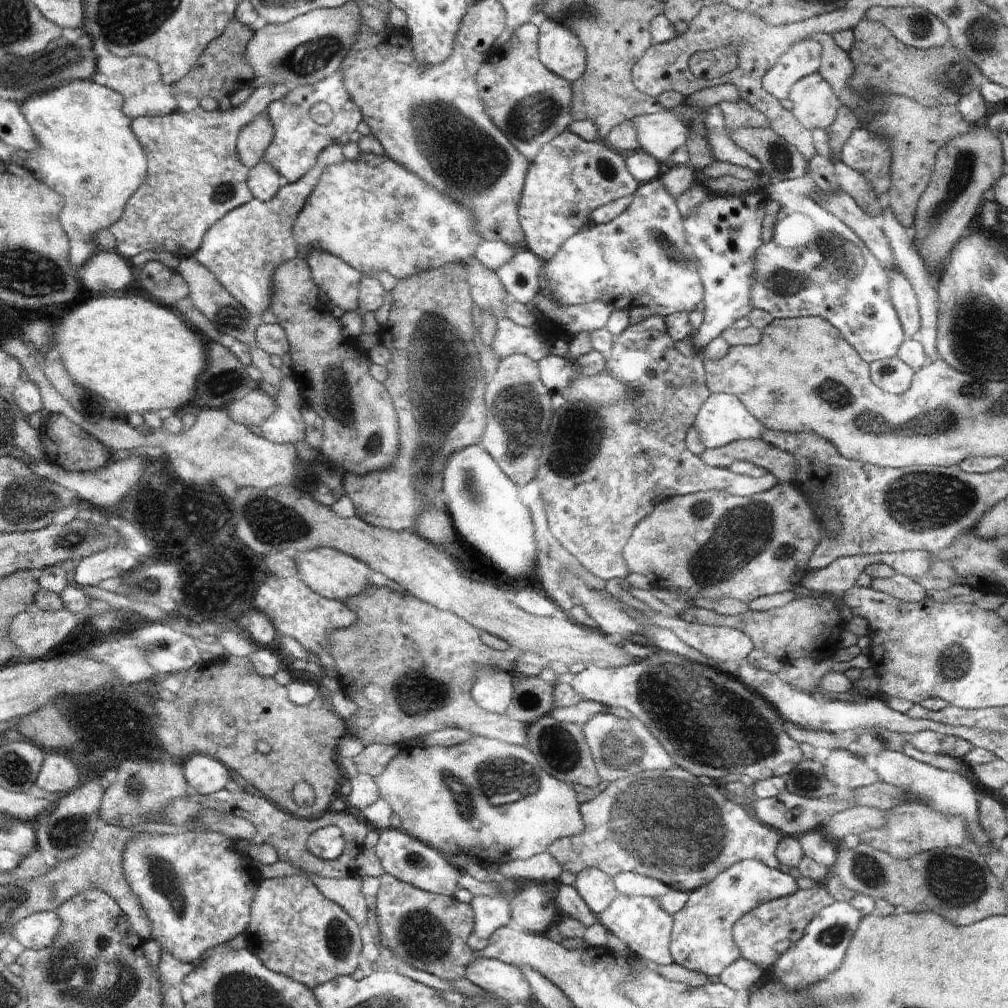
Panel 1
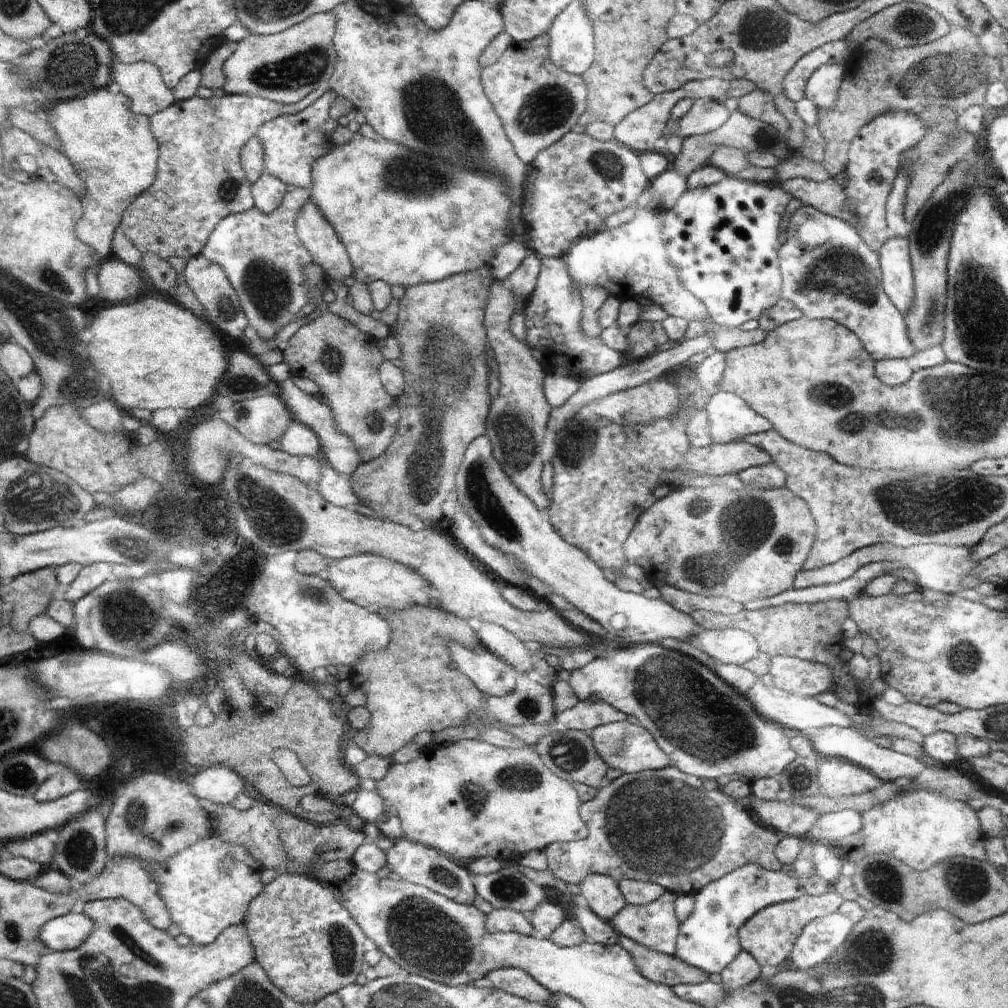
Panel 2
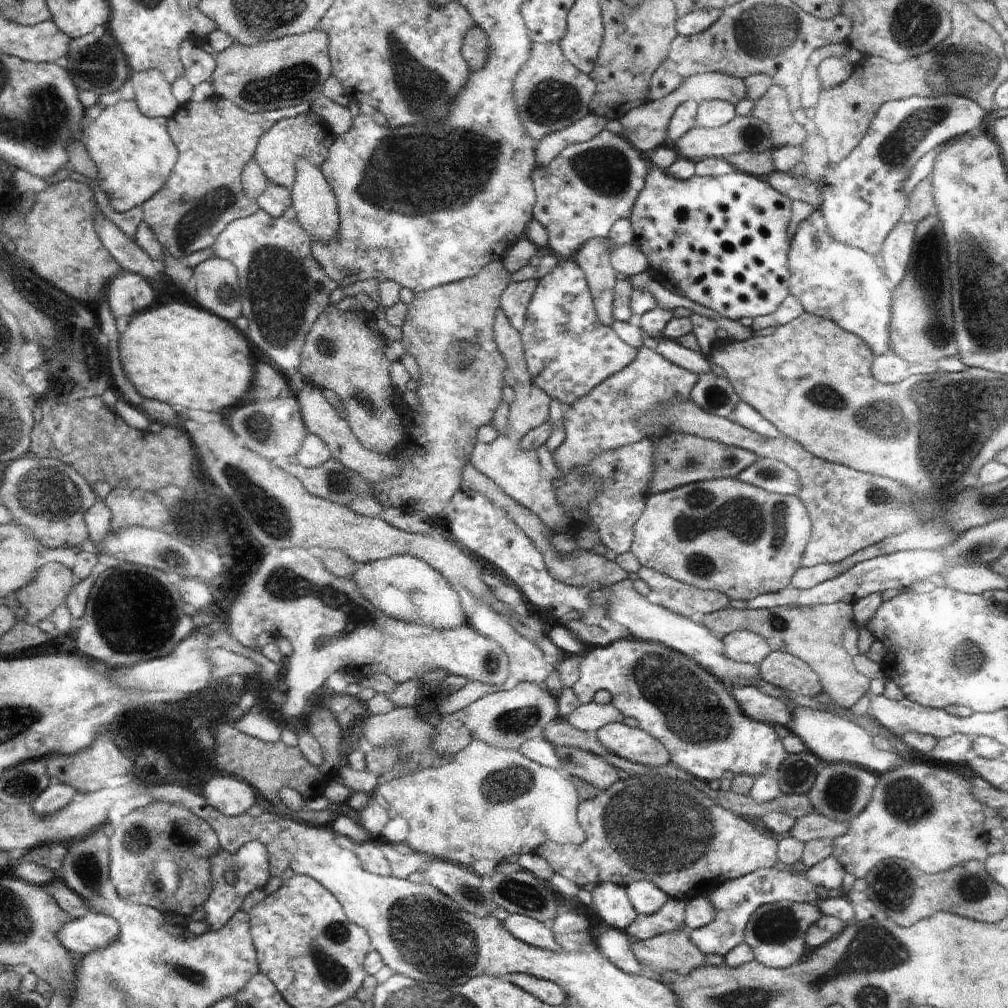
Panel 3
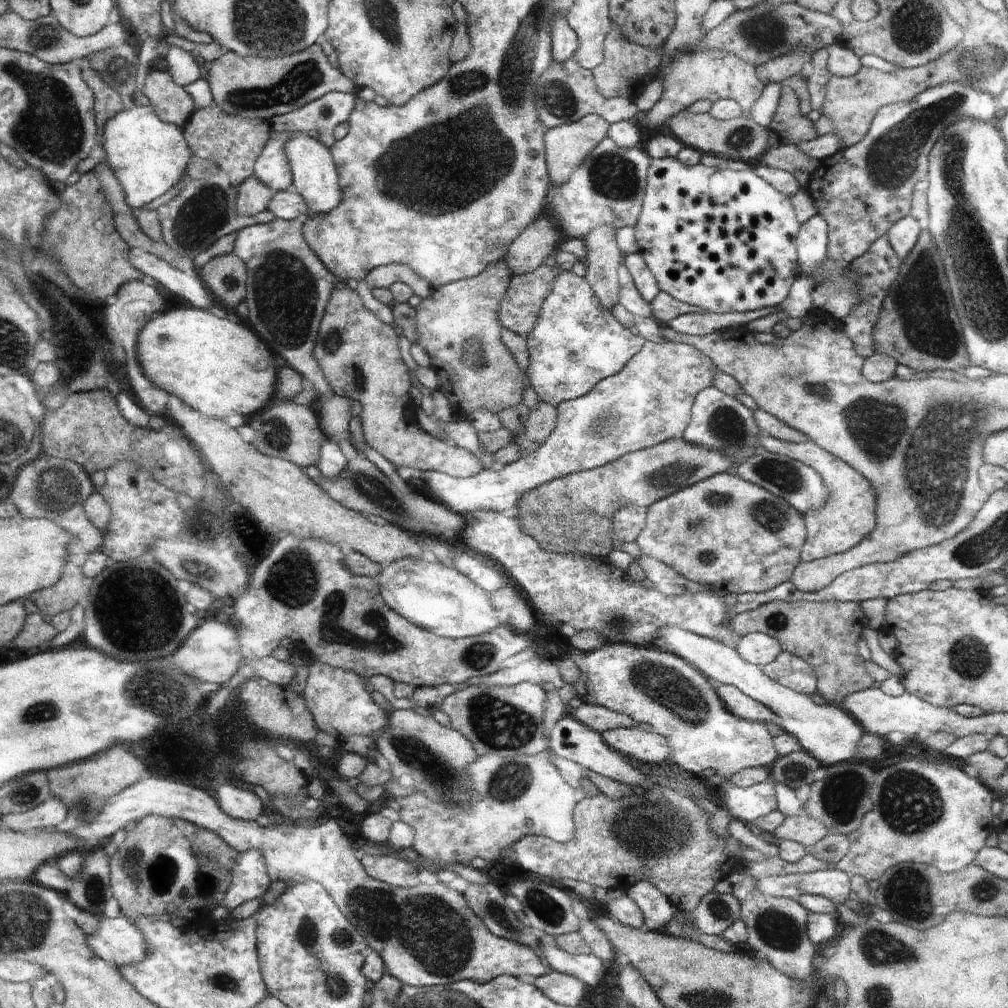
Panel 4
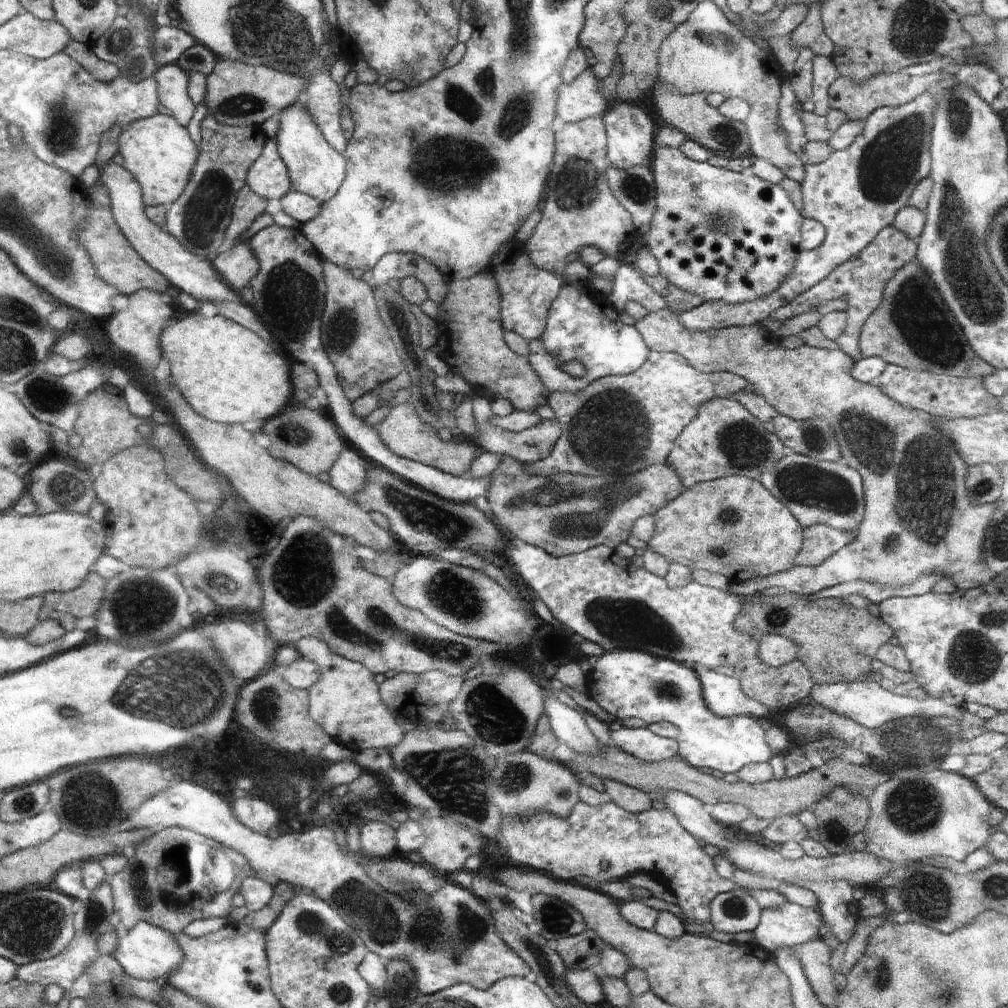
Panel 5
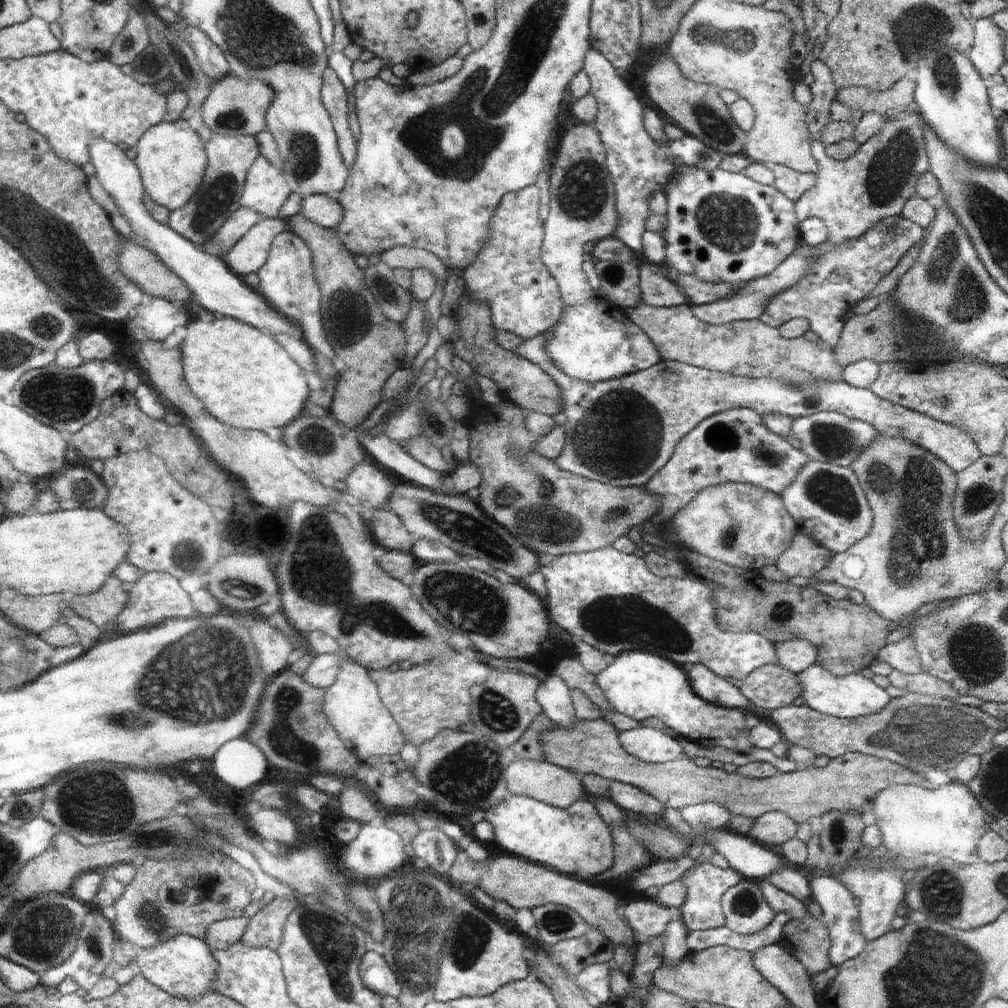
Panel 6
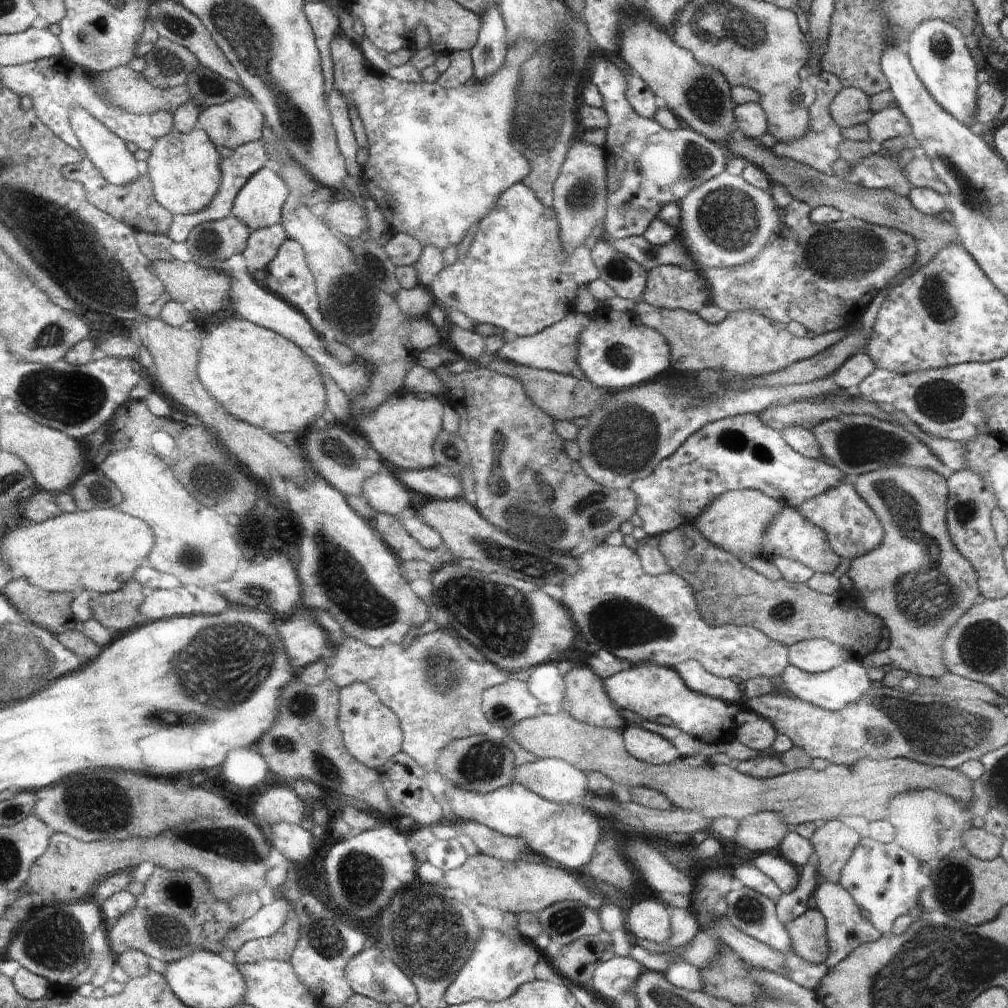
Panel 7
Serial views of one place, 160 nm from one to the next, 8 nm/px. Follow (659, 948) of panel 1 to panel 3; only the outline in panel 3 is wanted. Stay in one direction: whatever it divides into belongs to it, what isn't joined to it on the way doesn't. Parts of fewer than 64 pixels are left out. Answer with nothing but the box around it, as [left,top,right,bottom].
[623,898,686,941]

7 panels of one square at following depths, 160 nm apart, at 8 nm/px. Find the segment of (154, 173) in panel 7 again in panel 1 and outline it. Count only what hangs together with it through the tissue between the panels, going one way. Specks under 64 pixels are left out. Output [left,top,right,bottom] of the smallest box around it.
[19,80,147,271]

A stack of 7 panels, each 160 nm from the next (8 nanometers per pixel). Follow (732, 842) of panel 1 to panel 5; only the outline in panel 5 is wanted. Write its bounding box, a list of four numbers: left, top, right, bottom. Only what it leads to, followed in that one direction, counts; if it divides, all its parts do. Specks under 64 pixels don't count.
[500,800,734,924]

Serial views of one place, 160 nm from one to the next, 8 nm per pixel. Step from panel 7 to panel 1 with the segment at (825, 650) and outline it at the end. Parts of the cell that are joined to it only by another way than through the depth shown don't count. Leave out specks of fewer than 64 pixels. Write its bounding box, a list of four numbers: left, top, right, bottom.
[700,626,754,662]

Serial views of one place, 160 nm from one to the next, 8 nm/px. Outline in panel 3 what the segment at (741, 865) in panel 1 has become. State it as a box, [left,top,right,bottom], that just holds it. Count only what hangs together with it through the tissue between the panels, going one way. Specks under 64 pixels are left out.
[688,855,846,956]

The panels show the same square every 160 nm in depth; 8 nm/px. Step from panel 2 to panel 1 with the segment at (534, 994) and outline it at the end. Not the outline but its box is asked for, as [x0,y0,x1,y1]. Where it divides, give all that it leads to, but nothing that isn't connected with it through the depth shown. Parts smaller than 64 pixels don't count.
[466,959,533,1004]

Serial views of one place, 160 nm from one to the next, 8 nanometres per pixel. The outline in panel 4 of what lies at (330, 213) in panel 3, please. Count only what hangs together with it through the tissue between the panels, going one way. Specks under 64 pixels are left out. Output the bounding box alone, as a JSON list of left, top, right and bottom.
[286,133,343,215]

